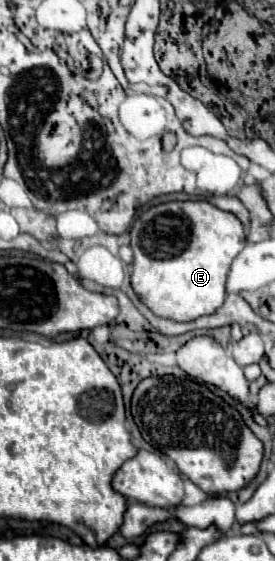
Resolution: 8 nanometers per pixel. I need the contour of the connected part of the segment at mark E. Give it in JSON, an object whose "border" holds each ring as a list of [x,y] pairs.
{"border":[[[186,200],[186,202],[166,202],[144,210],[132,226],[132,250],[134,250],[134,270],[132,288],[138,298],[162,318],[190,322],[198,316],[214,314],[226,300],[226,276],[232,260],[240,254],[246,244],[246,234],[242,222],[206,200]]]}

